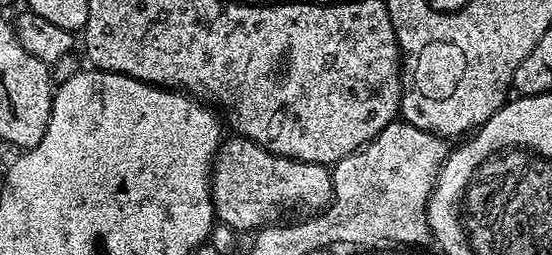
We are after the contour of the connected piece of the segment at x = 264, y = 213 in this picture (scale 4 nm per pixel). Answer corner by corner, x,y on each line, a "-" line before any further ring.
227,137
219,144
219,154
213,160
211,173
211,200
215,206
215,218
220,224
232,227
235,231
254,232
271,219
282,207
308,207
308,212
315,213
326,208
332,200
332,172
321,163
306,163
289,157
275,155
252,139

